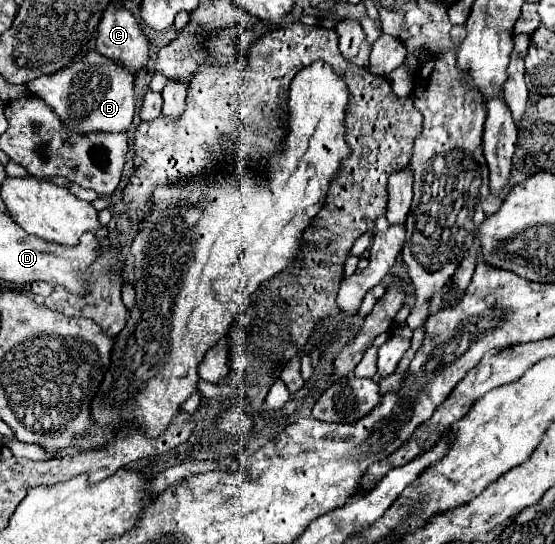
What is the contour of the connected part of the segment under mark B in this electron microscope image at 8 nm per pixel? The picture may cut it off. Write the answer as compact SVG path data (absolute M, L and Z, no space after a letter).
M86 51L70 67L34 79L26 83L30 93L42 97L56 115L78 133L92 131L128 131L134 117L134 79L136 73L120 67L116 61L100 55L98 51Z

